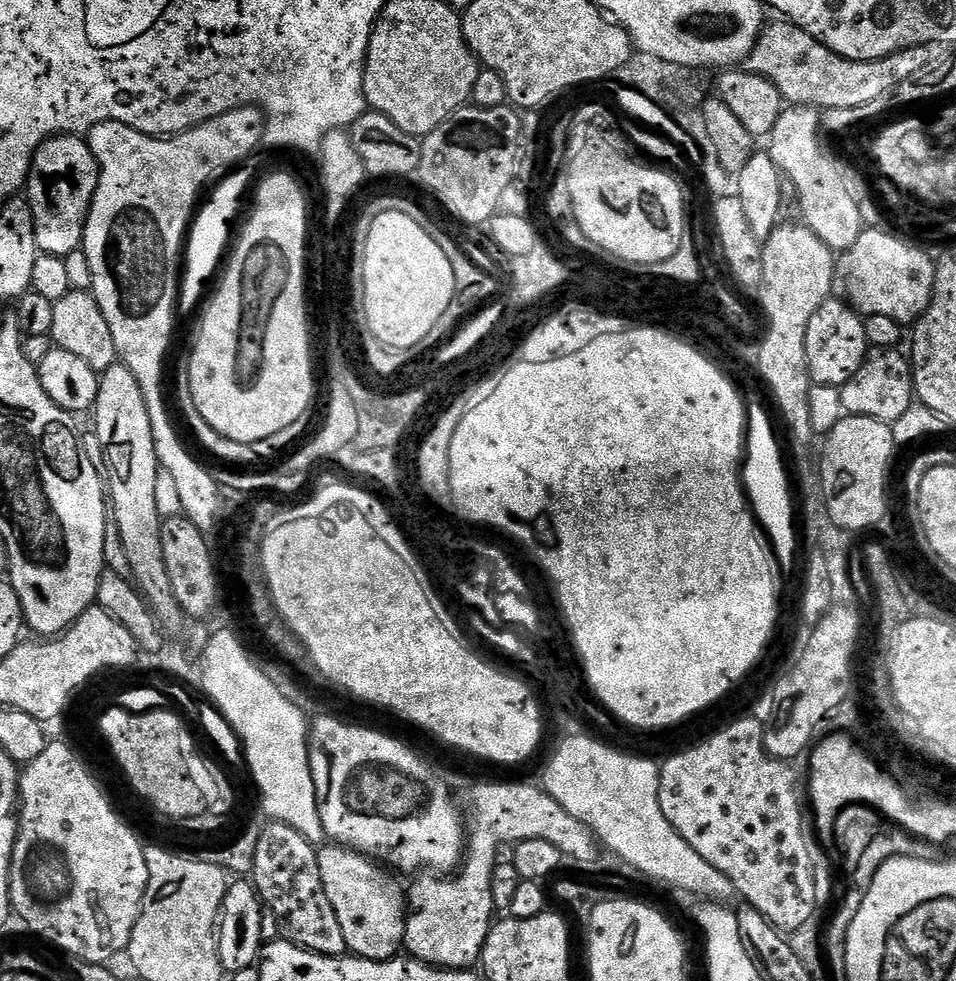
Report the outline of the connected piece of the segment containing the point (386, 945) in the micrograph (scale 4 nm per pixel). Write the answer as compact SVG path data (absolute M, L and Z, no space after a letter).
M335 842L325 843L319 849L318 870L322 870L322 886L326 889L326 898L330 898L330 906L334 906L334 914L338 914L338 923L342 925L348 952L367 960L390 960L401 955L408 921L405 885L403 883L400 885L387 867L381 866L355 848L346 848L343 844Z

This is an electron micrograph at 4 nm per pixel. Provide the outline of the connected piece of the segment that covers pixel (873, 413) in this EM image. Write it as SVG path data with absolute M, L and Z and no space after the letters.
M899 347L872 348L862 362L858 374L850 378L839 388L842 394L842 406L849 416L865 416L874 418L883 424L893 424L910 410L914 403L914 389L912 387L912 361L907 355L900 353Z

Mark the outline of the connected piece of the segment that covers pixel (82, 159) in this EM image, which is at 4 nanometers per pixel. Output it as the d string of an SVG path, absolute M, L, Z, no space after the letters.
M57 134L49 138L49 140L39 148L32 159L32 172L28 176L26 185L26 199L30 210L34 214L34 238L38 238L38 246L41 253L45 256L69 256L71 252L81 251L84 243L84 231L86 230L86 222L88 221L88 211L94 202L94 194L98 190L98 182L100 181L100 164L96 160L95 154L90 150L87 139L81 138L76 134Z

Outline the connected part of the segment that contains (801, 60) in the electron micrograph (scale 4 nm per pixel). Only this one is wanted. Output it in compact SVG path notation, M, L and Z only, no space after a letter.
M783 18L777 21L777 24L769 23L760 33L760 41L748 56L746 64L751 71L759 72L770 82L774 82L785 101L792 106L813 106L823 110L865 105L910 78L934 56L931 47L921 46L902 48L881 60L847 60L818 42L818 38L806 34L806 30L797 28Z

